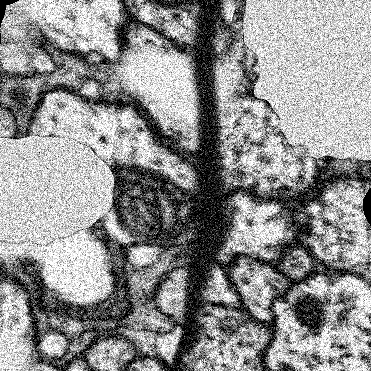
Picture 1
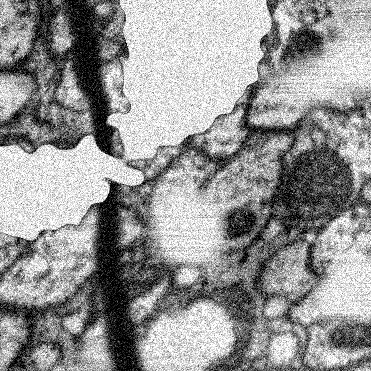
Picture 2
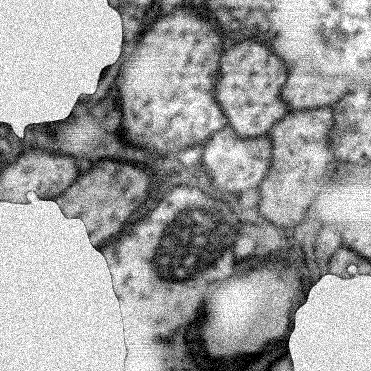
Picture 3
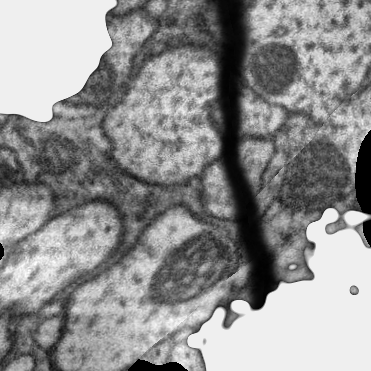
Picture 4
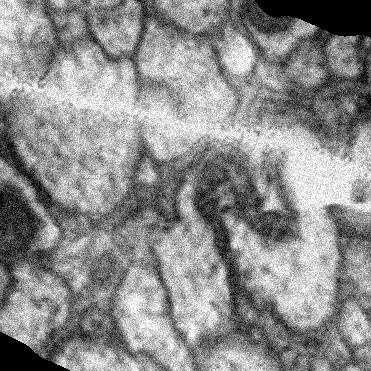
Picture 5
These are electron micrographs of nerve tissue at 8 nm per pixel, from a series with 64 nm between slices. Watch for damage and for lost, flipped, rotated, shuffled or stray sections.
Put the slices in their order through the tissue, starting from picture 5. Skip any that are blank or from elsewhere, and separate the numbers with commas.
5, 3, 1, 4, 2

